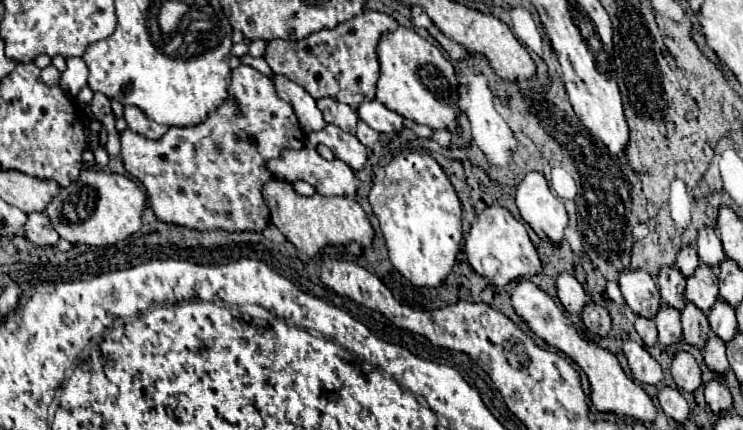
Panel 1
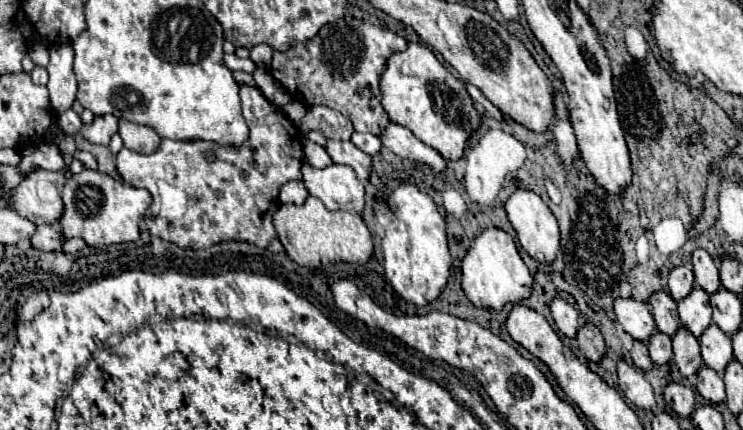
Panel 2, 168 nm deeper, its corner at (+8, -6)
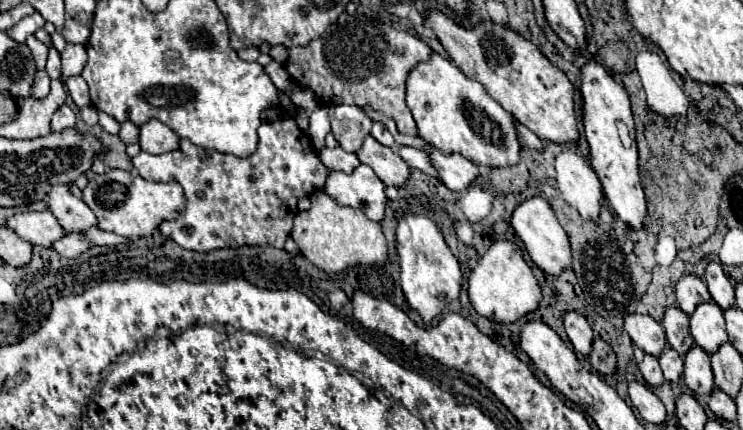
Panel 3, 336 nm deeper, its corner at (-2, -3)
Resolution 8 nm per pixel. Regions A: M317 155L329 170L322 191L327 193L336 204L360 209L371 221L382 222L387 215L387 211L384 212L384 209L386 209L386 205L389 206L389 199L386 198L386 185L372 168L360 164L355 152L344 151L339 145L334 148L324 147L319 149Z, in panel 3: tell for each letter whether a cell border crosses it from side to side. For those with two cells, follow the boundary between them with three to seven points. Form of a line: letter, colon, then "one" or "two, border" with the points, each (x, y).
A: two, border (361, 164), (358, 164), (348, 173), (343, 170), (329, 171)

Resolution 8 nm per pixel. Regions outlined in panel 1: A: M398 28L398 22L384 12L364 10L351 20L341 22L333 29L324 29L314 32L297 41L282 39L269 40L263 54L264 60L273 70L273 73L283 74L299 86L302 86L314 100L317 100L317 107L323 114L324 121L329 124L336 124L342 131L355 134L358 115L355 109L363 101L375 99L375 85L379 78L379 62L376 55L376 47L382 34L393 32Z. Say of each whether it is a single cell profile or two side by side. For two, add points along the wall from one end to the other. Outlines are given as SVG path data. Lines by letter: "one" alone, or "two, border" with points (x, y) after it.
A: two, border (317, 100), (324, 96), (333, 97), (348, 103), (354, 109)

